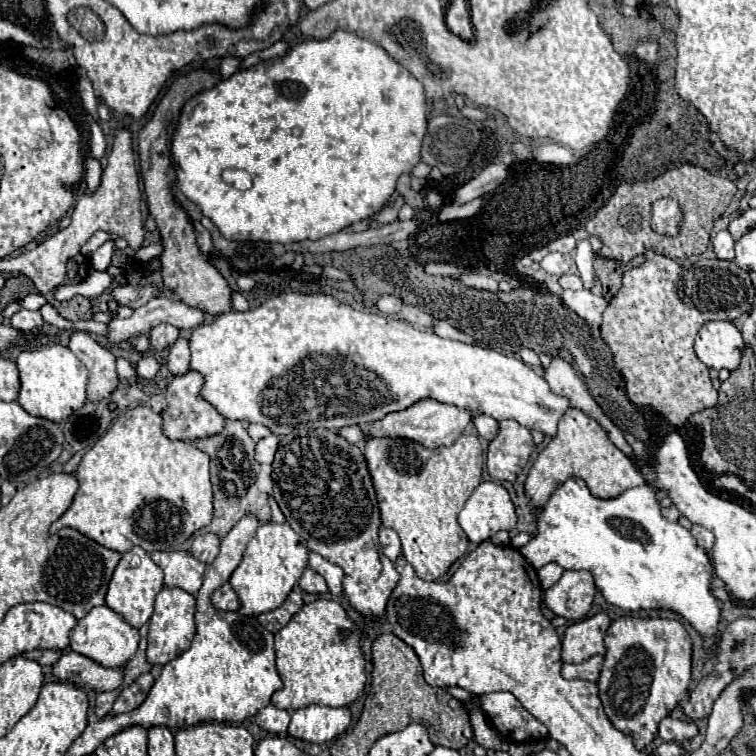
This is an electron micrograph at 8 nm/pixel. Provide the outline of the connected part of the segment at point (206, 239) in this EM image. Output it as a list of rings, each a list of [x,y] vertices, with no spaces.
[[[193,221],[193,227],[195,227],[195,231],[197,231],[197,245],[199,245],[199,249],[201,249],[205,255],[211,253],[211,251],[213,251],[213,243],[211,243],[209,231],[207,231],[199,221]]]

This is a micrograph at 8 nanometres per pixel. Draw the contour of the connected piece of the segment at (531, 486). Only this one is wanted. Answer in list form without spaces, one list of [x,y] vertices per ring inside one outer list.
[[[569,409],[563,415],[557,437],[553,437],[545,445],[545,449],[537,455],[537,459],[533,461],[533,467],[525,481],[525,495],[533,501],[535,509],[541,511],[543,505],[553,495],[553,491],[557,487],[561,487],[563,481],[567,481],[569,477],[583,479],[587,483],[591,495],[599,497],[599,499],[613,499],[613,497],[621,495],[625,489],[639,487],[645,483],[645,479],[637,471],[635,463],[609,441],[609,437],[597,425],[597,421],[593,421],[579,409]]]

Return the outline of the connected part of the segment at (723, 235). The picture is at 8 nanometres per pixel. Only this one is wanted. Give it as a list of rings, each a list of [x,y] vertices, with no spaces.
[[[719,231],[713,239],[713,249],[715,249],[715,255],[719,259],[727,259],[727,261],[733,261],[735,259],[735,251],[733,251],[733,237],[729,235],[729,231]]]

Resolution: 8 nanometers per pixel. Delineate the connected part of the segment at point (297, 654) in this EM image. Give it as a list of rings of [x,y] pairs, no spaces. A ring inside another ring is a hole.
[[[317,599],[303,605],[291,621],[275,635],[277,671],[283,689],[275,691],[271,703],[289,713],[311,703],[327,707],[347,707],[365,687],[365,657],[359,647],[361,633],[333,599]]]

